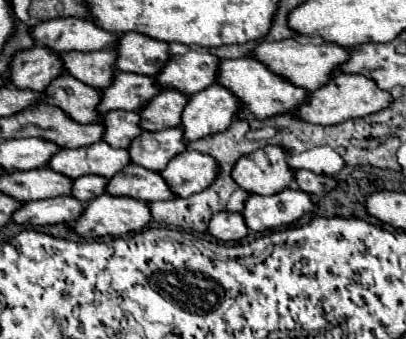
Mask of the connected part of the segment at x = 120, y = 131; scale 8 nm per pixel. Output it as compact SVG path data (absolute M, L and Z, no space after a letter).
M127 110L107 112L103 116L103 124L105 124L103 140L113 148L127 148L131 140L143 132L141 116L137 112L127 112Z

